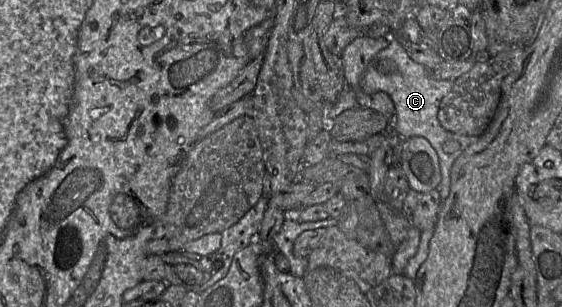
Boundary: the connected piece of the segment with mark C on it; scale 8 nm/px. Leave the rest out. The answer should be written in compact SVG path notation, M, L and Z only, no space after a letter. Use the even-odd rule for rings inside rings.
M390 37L389 44L381 50L375 59L367 66L360 81L360 89L366 94L373 94L379 91L387 93L395 107L391 129L402 139L413 136L421 136L429 141L439 158L441 181L437 187L441 204L447 198L450 191L450 171L454 161L471 144L478 140L478 136L459 135L445 130L438 121L437 114L442 99L447 95L453 86L453 81L435 78L429 69L424 65L413 61L399 38ZM379 59L393 60L397 70L392 74L381 74L375 68L375 62ZM454 140L459 143L459 149L453 153L444 151L444 143Z

